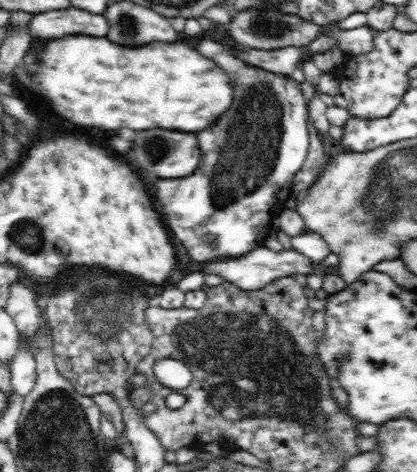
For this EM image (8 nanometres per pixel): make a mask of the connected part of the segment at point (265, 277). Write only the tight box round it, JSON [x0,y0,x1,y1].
[204,245,340,290]

